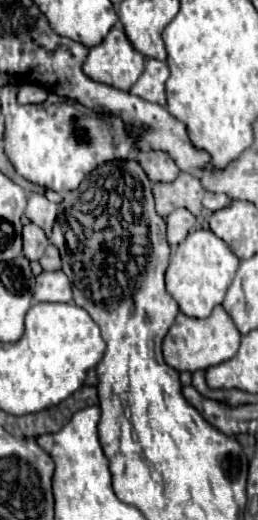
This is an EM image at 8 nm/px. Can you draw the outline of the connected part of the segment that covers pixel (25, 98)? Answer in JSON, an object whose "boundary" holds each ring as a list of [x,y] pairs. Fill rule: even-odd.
{"boundary":[[[27,83],[27,85],[21,85],[17,101],[19,103],[43,103],[47,99],[47,95],[49,95],[49,91],[45,87],[35,85],[35,83]]]}

